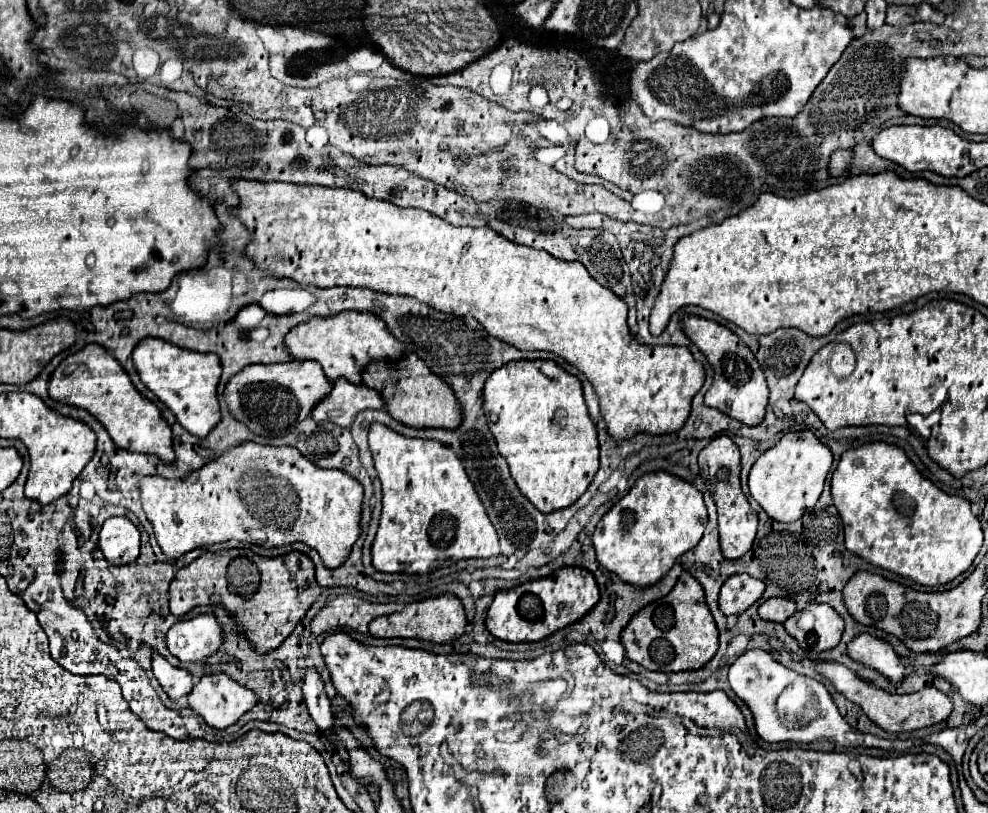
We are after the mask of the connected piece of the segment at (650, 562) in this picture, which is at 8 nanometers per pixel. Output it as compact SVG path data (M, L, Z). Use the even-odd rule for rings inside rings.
M650 471L638 477L632 489L608 509L596 525L592 541L598 561L608 571L620 575L626 583L646 587L662 579L676 557L698 545L706 521L702 493L692 483L666 471Z

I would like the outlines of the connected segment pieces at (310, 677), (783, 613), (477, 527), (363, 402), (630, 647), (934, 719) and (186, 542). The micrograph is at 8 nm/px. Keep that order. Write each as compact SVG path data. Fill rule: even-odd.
M308 667L306 669L306 677L304 677L304 685L302 685L302 693L308 705L308 711L312 715L312 719L316 721L316 725L330 737L330 727L332 727L332 711L330 711L330 699L326 697L324 691L324 681L318 673L316 667Z
M780 597L766 599L758 607L758 613L760 613L762 619L766 619L766 621L778 621L778 623L784 623L790 615L794 615L794 611L796 611L796 603L790 601L790 599L780 599Z
M380 423L370 425L368 443L378 479L382 483L382 513L372 543L372 565L376 571L422 575L440 567L448 567L460 559L500 555L498 535L486 515L486 509L480 503L460 459L456 453L452 453L452 449L448 449L448 445L436 439L410 439Z
M336 379L332 383L332 391L316 409L312 409L310 417L320 421L332 421L340 427L350 427L352 419L358 411L364 409L382 409L384 401L378 391L366 387L366 385L354 385L346 379Z
M684 571L672 591L640 609L622 631L626 657L650 671L686 671L706 665L718 649L718 629L706 605L702 585Z
M808 661L822 677L826 677L828 681L832 681L834 689L840 691L844 697L848 697L852 703L860 705L862 711L884 731L890 733L900 733L900 731L914 731L914 729L922 729L922 727L930 727L936 725L940 721L946 721L952 713L952 701L948 695L944 695L942 691L934 689L934 687L924 687L922 691L910 693L910 695L892 695L884 689L880 689L876 683L858 677L852 669L848 669L842 663L836 661Z
M246 441L244 445L236 445L232 449L226 449L220 457L212 459L208 465L202 465L200 469L188 473L186 477L182 479L164 479L164 477L158 477L158 475L148 475L148 477L142 477L142 481L138 483L140 485L140 499L142 499L142 507L144 507L144 513L148 517L148 521L152 523L154 527L154 535L158 539L158 545L162 547L162 551L170 557L170 559L178 559L180 555L196 549L196 547L204 547L204 545L212 545L212 543L222 543L222 541L228 541L228 539L236 539L236 541L246 541L246 543L256 543L256 545L264 545L264 547L282 547L286 543L294 543L294 541L304 541L308 543L310 547L314 547L324 565L326 567L338 567L344 563L344 559L348 557L354 541L358 539L360 535L360 507L362 507L362 485L350 477L348 473L344 471L334 471L334 469L320 469L316 465L312 465L296 447L272 447L272 445L256 445L252 441Z

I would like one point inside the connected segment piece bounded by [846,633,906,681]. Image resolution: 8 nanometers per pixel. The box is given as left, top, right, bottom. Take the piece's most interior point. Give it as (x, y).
(874, 652)

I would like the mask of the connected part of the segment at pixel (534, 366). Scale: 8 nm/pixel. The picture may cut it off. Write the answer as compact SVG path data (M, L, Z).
M510 361L492 371L482 389L482 401L488 419L488 427L498 443L500 455L510 467L510 475L516 481L520 493L532 501L542 513L552 513L572 505L590 485L598 471L598 439L596 427L588 417L588 409L582 397L580 381L558 367L554 361Z

